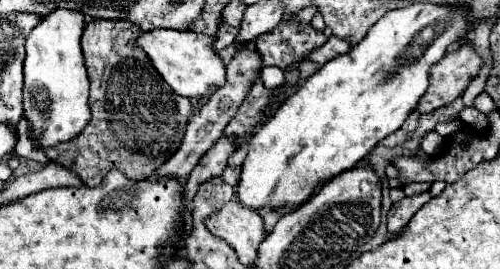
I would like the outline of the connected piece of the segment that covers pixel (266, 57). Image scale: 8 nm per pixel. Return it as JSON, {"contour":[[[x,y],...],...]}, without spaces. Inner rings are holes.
{"contour":[[[295,19],[281,21],[273,31],[257,39],[257,51],[261,53],[263,67],[275,65],[285,69],[291,63],[299,63],[311,49],[321,47],[327,41],[323,31],[313,25],[301,25]]]}

